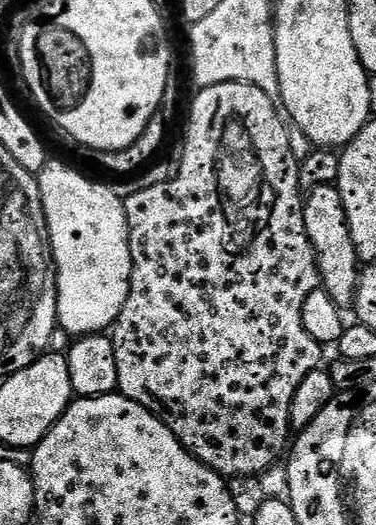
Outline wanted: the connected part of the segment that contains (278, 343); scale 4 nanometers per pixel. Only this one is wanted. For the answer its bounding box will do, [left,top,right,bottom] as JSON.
[110,82,322,480]

